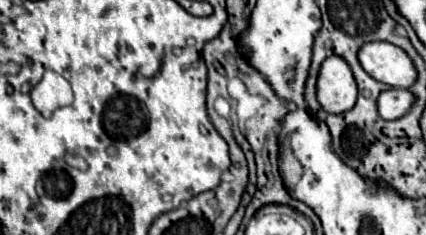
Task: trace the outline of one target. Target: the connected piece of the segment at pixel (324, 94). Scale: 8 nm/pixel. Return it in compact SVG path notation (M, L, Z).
M340 55L328 57L318 77L318 101L330 113L344 113L354 107L356 99L358 85L352 67Z

